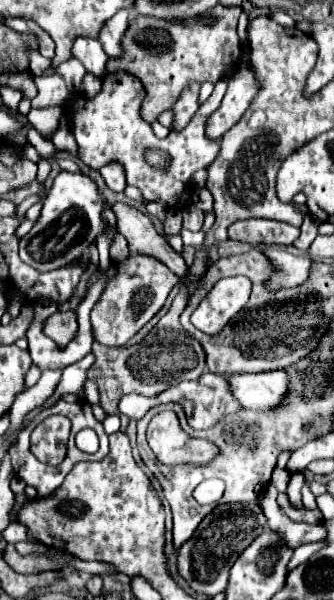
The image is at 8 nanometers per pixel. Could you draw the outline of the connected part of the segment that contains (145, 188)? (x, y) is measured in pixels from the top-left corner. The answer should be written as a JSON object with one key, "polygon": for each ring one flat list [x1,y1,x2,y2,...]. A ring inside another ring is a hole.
{"polygon":[[112,72,104,78,104,86,96,98,76,98,68,106,68,114,72,114,72,132,78,142,78,158,90,168,102,168,108,162,120,162,126,168,128,184,136,186,148,202,160,202,168,210,180,204,180,196,192,188,194,172,208,168,218,152,220,140,212,140,206,136,206,122,214,110,218,110,222,98,226,94,226,78,220,80,212,92,212,96,198,108,186,128,172,130,166,138,156,138,150,124,140,118,140,104,144,100,142,82,130,72],[146,148,160,148,170,154,170,168,166,172,154,170,144,162]]}

